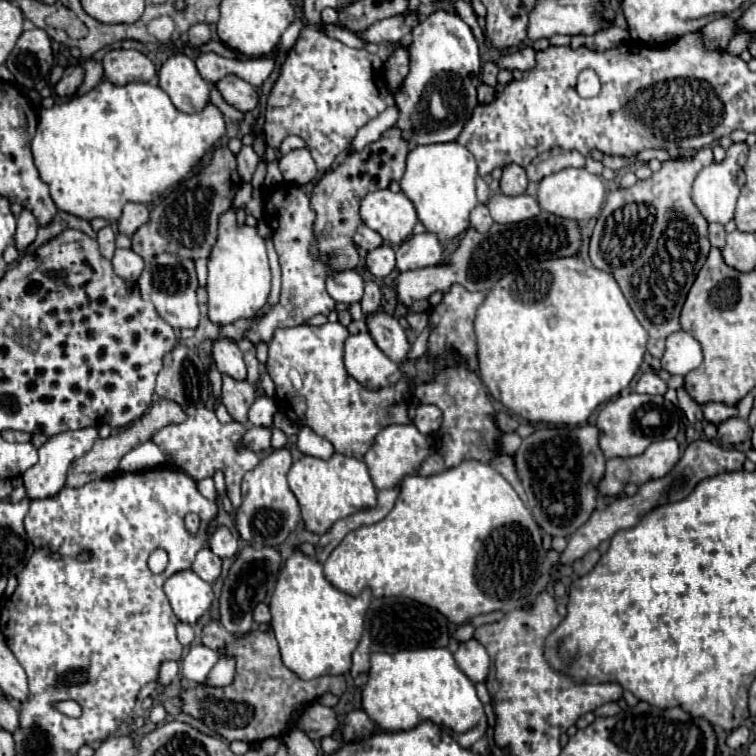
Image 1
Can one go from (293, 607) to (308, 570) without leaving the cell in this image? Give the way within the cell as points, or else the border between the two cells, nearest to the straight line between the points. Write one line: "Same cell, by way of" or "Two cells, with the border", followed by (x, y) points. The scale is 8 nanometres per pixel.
Same cell, by way of (301, 588)

